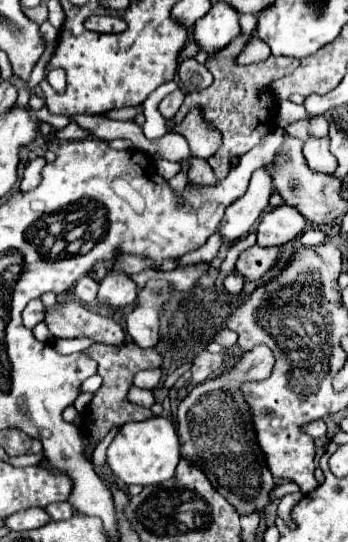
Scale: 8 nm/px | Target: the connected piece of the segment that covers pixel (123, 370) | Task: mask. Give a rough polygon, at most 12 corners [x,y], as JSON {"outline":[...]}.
{"outline":[[94,344],[84,352],[104,380],[84,432],[100,442],[112,426],[152,416],[126,394],[136,372],[158,368],[156,350]]}

